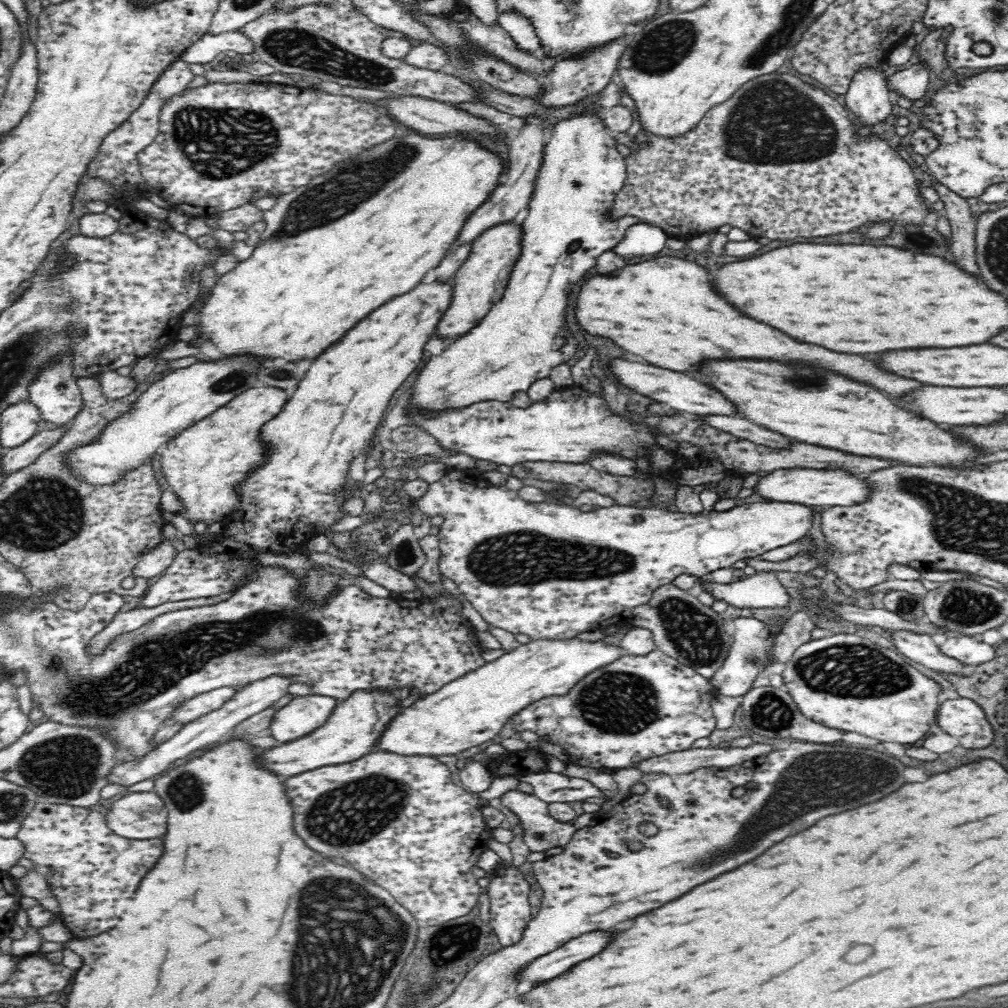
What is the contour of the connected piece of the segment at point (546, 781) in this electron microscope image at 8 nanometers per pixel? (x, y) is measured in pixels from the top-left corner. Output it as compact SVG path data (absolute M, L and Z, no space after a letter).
M550 771L540 774L526 774L517 777L517 779L519 782L531 784L533 794L547 803L598 800L603 793L588 780L572 776L567 777L562 773Z

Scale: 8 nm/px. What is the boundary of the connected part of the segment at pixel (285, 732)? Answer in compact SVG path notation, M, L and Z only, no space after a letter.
M322 695L294 696L285 706L275 710L268 728L278 742L290 742L310 734L328 720L337 700Z

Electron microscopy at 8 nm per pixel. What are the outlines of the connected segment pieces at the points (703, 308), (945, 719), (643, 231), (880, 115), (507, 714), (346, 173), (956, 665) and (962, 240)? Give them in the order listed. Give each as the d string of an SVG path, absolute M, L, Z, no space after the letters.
M676 256L629 263L608 276L594 274L586 278L576 294L574 314L588 334L606 336L624 351L668 370L696 370L698 362L706 358L768 358L814 364L886 390L892 398L920 386L916 380L898 378L880 370L874 360L858 354L836 354L822 346L792 340L780 330L740 314L714 292L706 268Z
M947 699L938 704L938 726L959 740L959 746L986 748L992 744L994 727L988 722L984 711L972 699Z
M640 222L630 226L613 250L626 260L636 260L640 256L652 256L666 246L668 235L657 226Z
M862 70L854 76L850 90L845 95L844 107L858 118L862 127L874 127L875 124L883 122L890 115L894 102L888 84L887 77L878 70Z
M576 637L564 640L532 638L529 643L519 645L500 658L401 708L386 726L376 748L402 756L458 754L492 740L504 724L528 704L546 696L568 694L572 686L590 675L592 670L624 655L624 649L619 645L612 646L602 641L586 642Z
M406 132L402 138L392 138L372 150L364 150L358 158L346 160L338 164L328 174L312 178L306 186L299 186L296 190L283 194L276 200L276 205L270 210L262 212L262 220L266 223L264 232L260 236L260 242L252 250L252 254L246 260L242 260L236 266L224 273L213 286L210 296L199 308L196 316L197 341L210 343L220 351L224 357L252 357L260 358L284 358L286 362L298 362L298 360L312 360L320 356L328 346L332 346L336 340L340 340L350 328L354 328L366 314L376 310L378 306L386 304L388 300L406 294L411 291L428 270L436 268L440 260L450 251L450 244L456 240L458 232L462 230L462 224L466 218L478 208L486 198L488 192L492 192L498 186L498 176L504 170L504 162L500 156L492 150L482 148L476 140L466 140L462 136L454 138L426 138L416 132Z
M892 630L888 633L888 638L898 649L897 652L902 653L906 658L932 670L966 676L964 663L944 655L929 634L911 630Z
M942 183L935 184L933 187L940 195L939 200L946 205L947 219L952 231L952 254L954 254L956 266L960 266L968 274L980 276L976 266L976 254L974 254L976 223L974 223L974 217L972 218L969 202Z

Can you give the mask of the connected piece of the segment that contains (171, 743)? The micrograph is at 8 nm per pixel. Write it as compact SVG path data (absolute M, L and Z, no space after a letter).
M270 676L266 680L252 682L252 684L240 688L222 708L186 723L170 740L159 743L146 756L114 765L114 768L110 770L110 774L106 774L106 784L117 784L128 788L137 782L142 782L142 780L155 780L158 776L164 774L168 768L170 769L170 764L190 755L191 752L196 752L196 750L200 750L200 748L204 748L212 742L218 742L218 740L225 743L228 741L228 736L230 736L230 730L236 724L240 724L243 720L274 704L278 698L282 698L287 694L286 688L290 684L291 680L284 676Z

